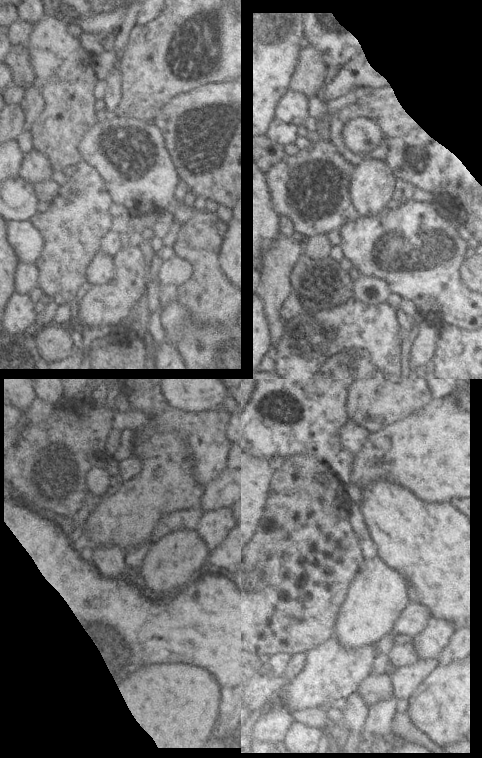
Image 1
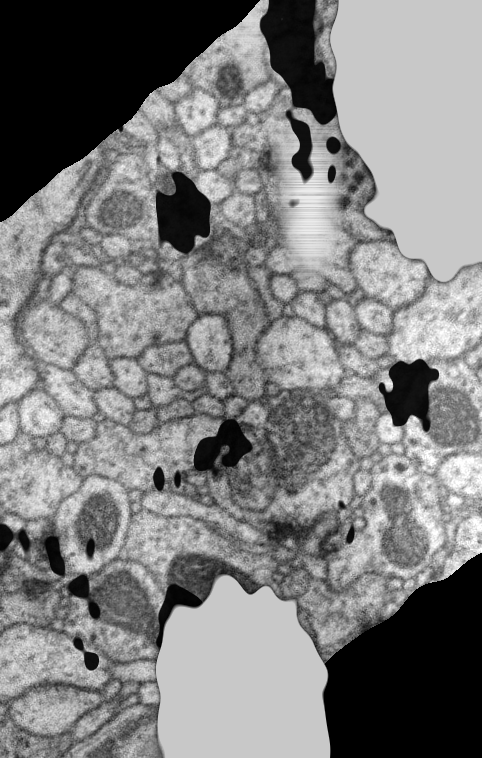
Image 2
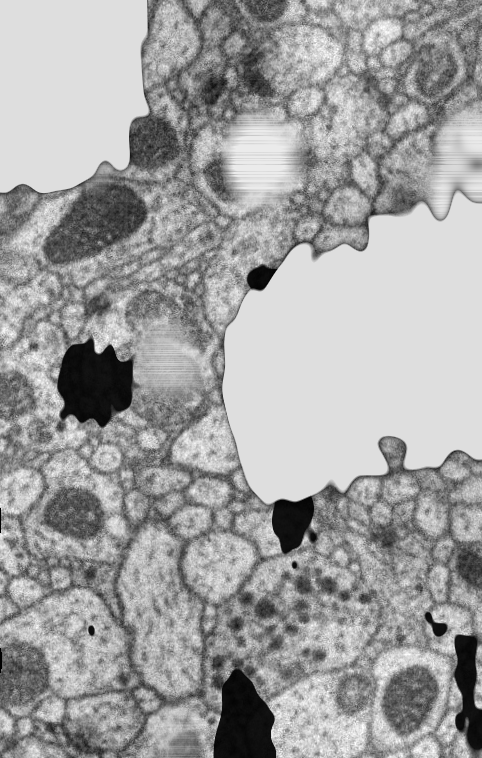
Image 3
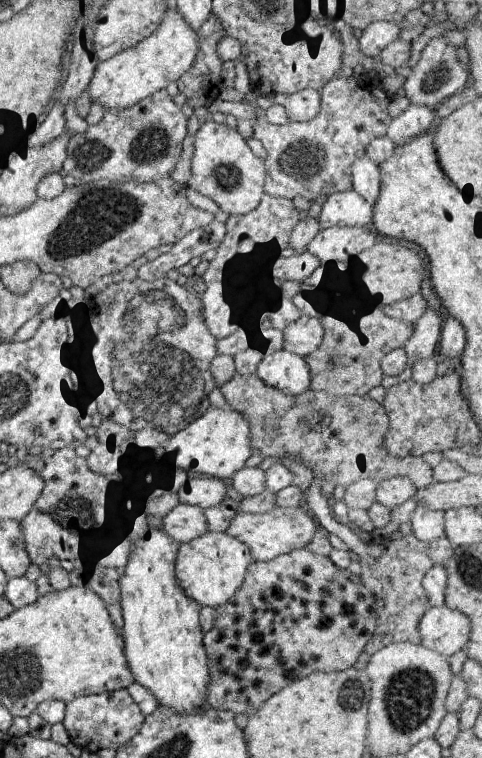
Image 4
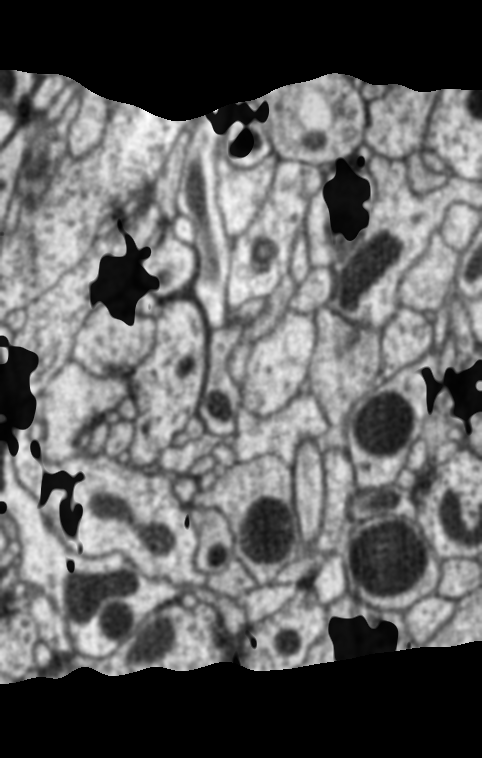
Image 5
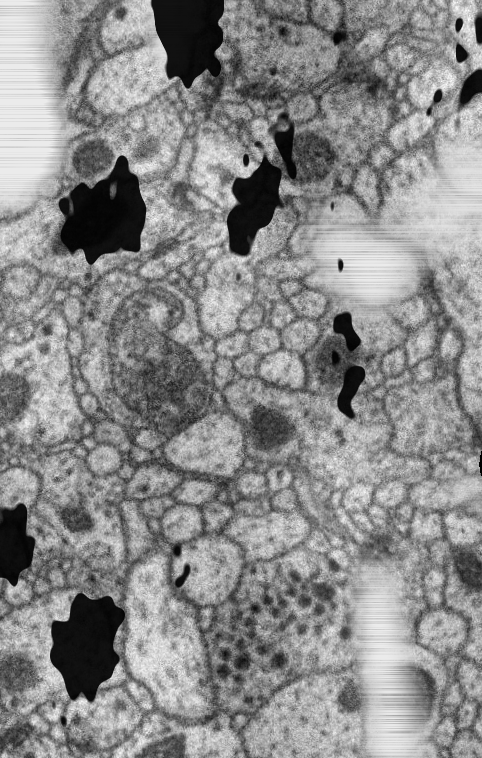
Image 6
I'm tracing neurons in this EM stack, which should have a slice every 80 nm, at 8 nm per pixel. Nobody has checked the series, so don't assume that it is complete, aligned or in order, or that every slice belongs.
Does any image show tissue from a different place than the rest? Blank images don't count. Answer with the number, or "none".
5

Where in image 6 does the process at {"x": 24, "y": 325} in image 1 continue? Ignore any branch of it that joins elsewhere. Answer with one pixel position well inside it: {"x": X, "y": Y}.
{"x": 415, "y": 130}

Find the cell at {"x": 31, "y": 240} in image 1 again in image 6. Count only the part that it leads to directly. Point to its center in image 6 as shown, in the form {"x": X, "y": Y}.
{"x": 367, "y": 185}

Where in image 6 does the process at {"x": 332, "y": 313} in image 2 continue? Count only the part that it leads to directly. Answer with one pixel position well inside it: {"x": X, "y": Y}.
{"x": 196, "y": 491}

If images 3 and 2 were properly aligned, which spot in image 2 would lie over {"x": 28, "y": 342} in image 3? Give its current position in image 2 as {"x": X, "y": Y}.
{"x": 352, "y": 565}

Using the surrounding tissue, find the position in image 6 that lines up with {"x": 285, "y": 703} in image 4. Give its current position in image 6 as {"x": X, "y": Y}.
{"x": 285, "y": 703}

